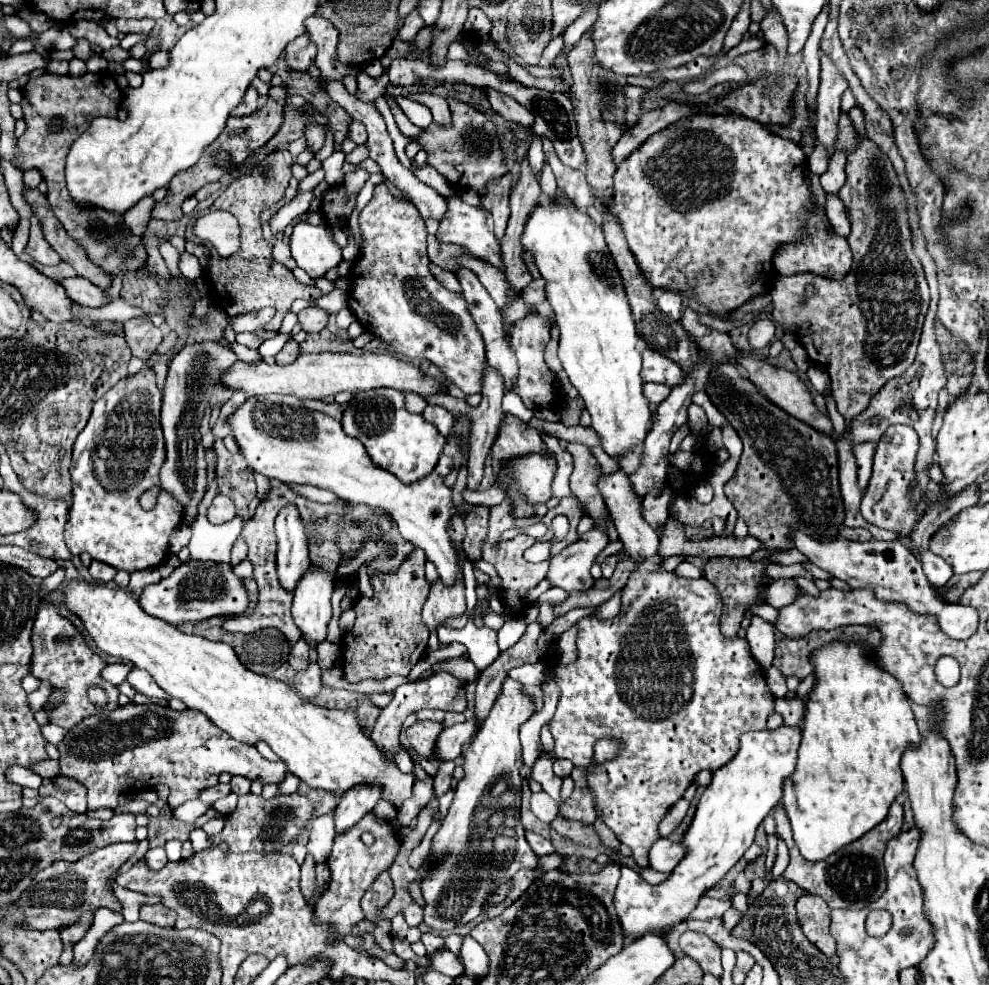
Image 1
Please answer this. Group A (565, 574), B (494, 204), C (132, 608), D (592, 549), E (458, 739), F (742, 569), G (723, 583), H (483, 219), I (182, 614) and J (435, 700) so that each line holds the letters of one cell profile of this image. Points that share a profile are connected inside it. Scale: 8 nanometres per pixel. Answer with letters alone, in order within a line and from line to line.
A D
B
C
E
F G
H
I
J

